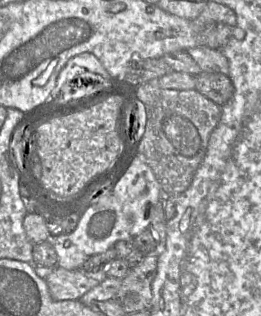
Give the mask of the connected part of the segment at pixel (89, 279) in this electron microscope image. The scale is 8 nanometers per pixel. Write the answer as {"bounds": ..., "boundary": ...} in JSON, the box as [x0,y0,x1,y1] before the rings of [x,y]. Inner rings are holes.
{"bounds":[45,266,105,300],"boundary":[[[56,266],[45,281],[54,300],[79,300],[105,277],[105,274],[92,274],[84,270],[67,270]]]}

